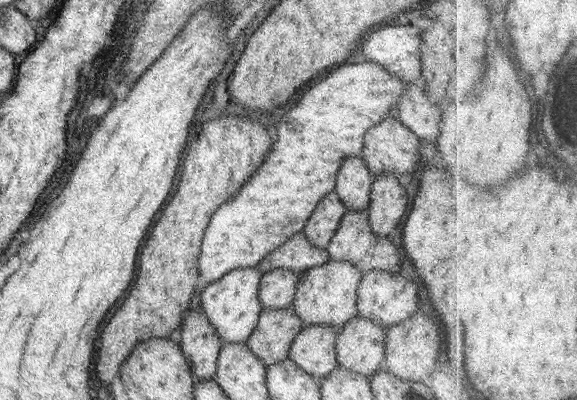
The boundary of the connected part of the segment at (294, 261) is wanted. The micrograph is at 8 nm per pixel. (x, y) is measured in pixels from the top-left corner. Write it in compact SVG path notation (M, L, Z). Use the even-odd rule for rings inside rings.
M301 232L264 256L257 269L262 273L273 269L287 269L299 273L312 269L314 266L324 265L329 261L327 249L313 245L309 239L305 238L305 233Z

